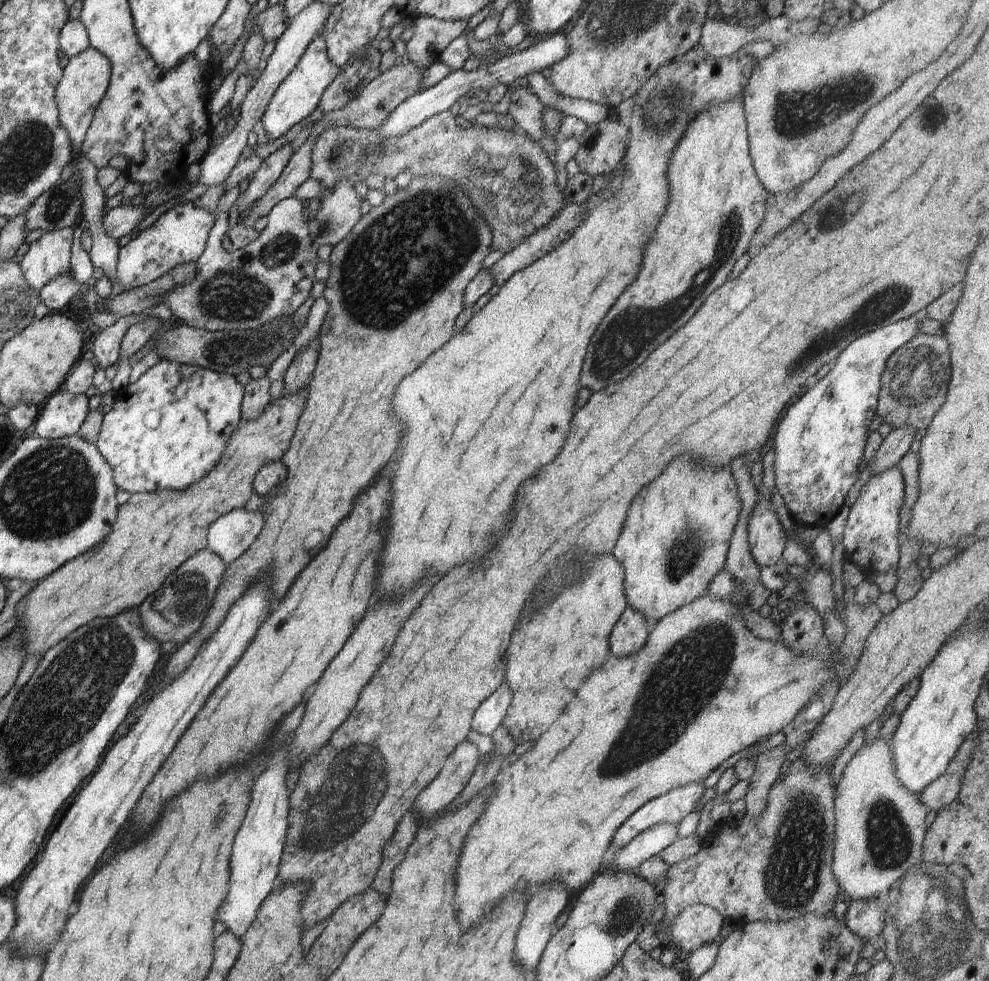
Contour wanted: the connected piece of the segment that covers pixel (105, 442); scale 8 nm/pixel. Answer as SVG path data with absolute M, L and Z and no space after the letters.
M161 359L141 375L136 382L132 384L128 383L126 386L118 389L114 396L115 402L113 408L103 416L99 437L95 442L96 448L112 467L113 479L118 489L126 490L126 492L130 493L156 492L156 490L184 490L190 484L198 482L202 476L206 476L206 472L210 472L211 468L214 468L214 465L220 460L220 456L224 452L229 436L241 421L241 402L244 396L244 387L243 384L236 381L235 376L196 365L185 365Z

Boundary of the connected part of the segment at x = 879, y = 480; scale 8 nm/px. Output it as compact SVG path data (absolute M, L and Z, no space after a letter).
M892 467L871 476L861 488L854 504L850 507L844 532L844 558L859 566L866 574L896 572L899 565L899 514L905 499L905 480L900 469Z

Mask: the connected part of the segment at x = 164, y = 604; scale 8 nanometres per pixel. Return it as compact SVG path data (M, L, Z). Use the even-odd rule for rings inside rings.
M210 549L194 553L194 556L186 559L169 574L163 585L137 608L143 627L160 644L171 640L179 646L186 642L200 630L226 569L227 564Z

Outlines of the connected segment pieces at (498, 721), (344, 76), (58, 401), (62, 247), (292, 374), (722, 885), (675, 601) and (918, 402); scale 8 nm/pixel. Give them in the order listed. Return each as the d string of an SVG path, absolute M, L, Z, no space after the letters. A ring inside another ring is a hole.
M503 681L498 690L476 708L472 729L478 731L481 735L491 736L503 724L512 697L509 684Z
M361 47L340 67L332 84L322 93L317 108L329 113L344 108L378 75L382 53L371 47Z
M64 389L52 394L40 408L33 436L52 440L76 435L89 413L88 399Z
M72 227L43 231L42 236L30 244L19 265L33 289L39 292L51 278L70 274L72 235Z
M318 334L306 346L303 346L301 351L298 351L294 355L290 366L288 366L286 372L283 374L285 382L283 385L284 392L296 392L296 390L300 390L308 382L312 370L316 368L319 340L320 337Z
M802 757L796 758L783 774L783 777L777 778L775 783L770 787L767 796L767 805L765 811L761 814L762 817L760 815L751 817L748 813L745 813L740 819L730 817L727 820L716 822L710 834L702 839L701 848L696 854L684 861L670 865L666 871L664 882L659 892L662 897L660 914L663 926L669 927L674 922L675 917L685 908L697 904L710 905L723 916L724 920L734 918L736 926L740 926L740 922L744 922L744 920L748 923L748 916L752 916L752 920L782 922L803 917L808 913L818 913L821 915L833 913L832 908L834 908L836 897L842 890L832 872L833 850L835 847L836 787L834 779L831 777L832 765L832 763L809 765L803 761Z
M688 454L674 458L658 478L640 490L630 504L622 534L612 554L622 566L626 566L623 585L628 604L641 612L646 622L654 623L677 608L708 596L710 581L725 568L729 544L742 507L735 478L728 466L714 470L700 468Z
M919 332L903 344L886 361L881 376L876 414L892 426L892 430L908 425L914 430L927 429L944 404L950 382L948 341L944 334L929 335Z

